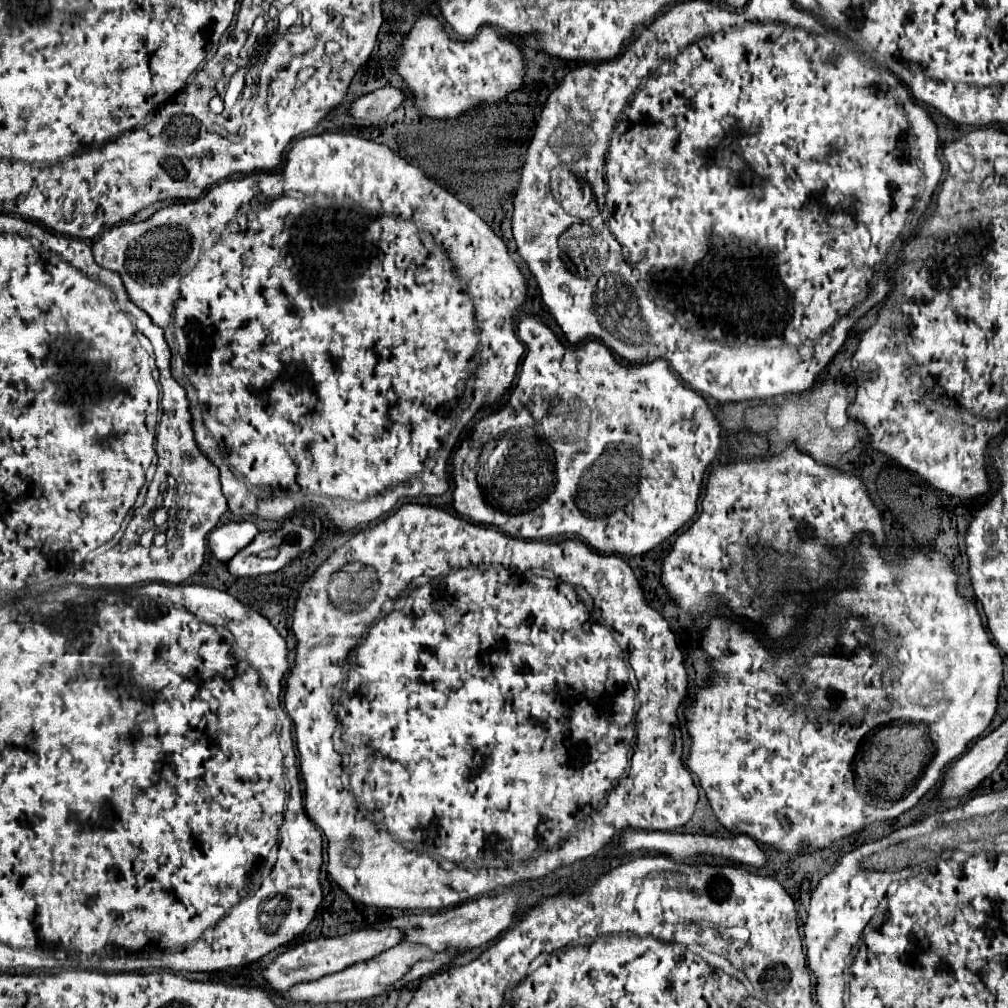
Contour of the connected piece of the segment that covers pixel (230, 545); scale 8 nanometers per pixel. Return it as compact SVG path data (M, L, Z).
M230 521L210 533L208 545L216 559L228 561L246 545L250 545L256 535L258 527L254 521Z

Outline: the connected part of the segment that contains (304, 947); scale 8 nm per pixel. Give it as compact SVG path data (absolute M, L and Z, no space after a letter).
M368 929L368 931L352 931L348 935L342 937L322 937L322 939L314 939L314 941L306 941L300 943L296 947L290 947L288 951L284 951L282 955L274 957L274 961L264 969L262 979L266 983L266 987L270 991L288 991L292 985L302 983L302 981L316 981L324 975L342 971L344 967L350 967L352 963L360 963L366 959L372 959L374 955L394 947L396 943L400 943L402 933L398 929Z

